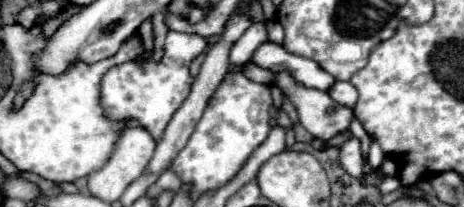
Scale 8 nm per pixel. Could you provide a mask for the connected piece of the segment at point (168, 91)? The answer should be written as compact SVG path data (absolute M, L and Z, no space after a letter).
M168 32L164 42L164 56L160 62L156 62L154 58L148 58L144 62L130 60L110 68L100 84L100 106L104 108L104 116L110 120L136 120L152 134L156 142L160 142L172 114L190 94L190 86L194 82L190 64L207 46L207 39L201 36Z

